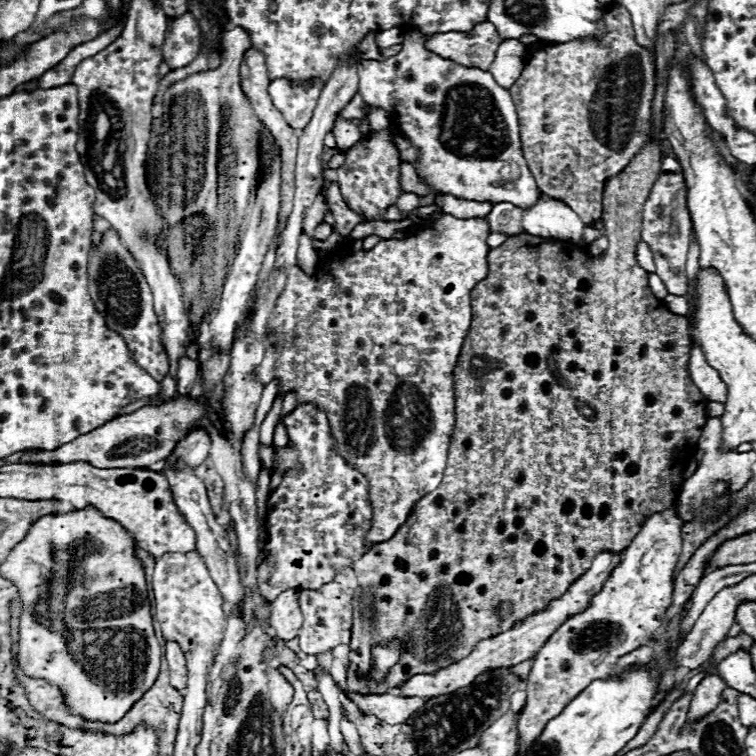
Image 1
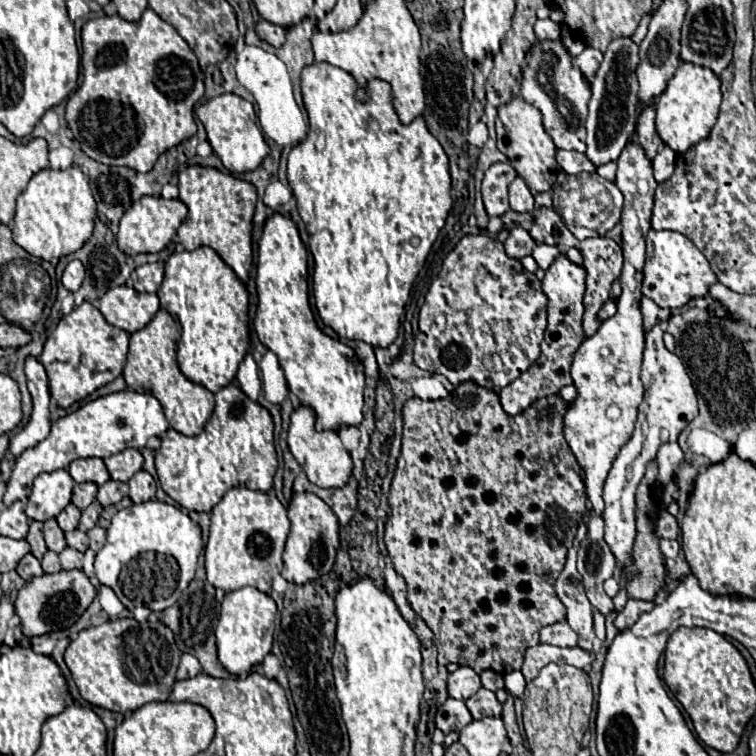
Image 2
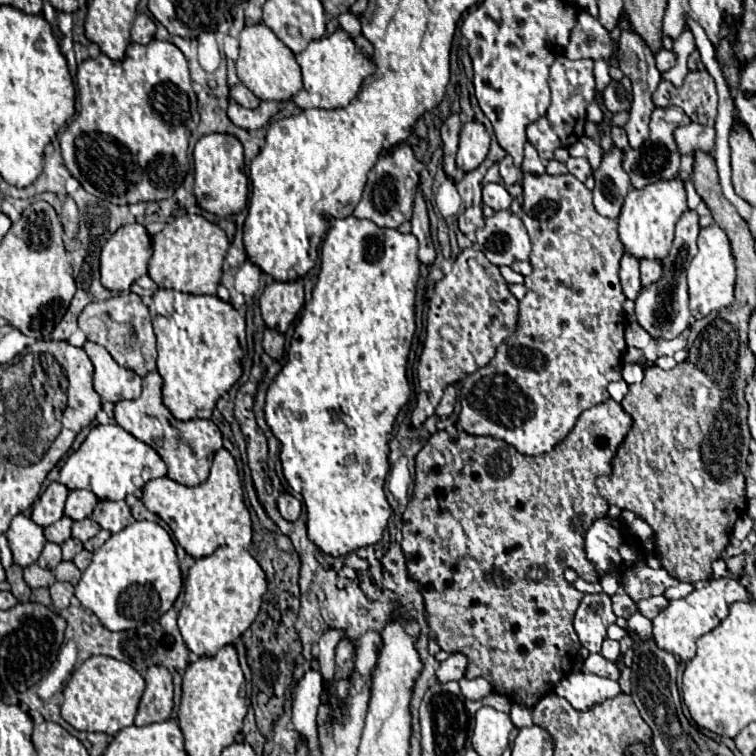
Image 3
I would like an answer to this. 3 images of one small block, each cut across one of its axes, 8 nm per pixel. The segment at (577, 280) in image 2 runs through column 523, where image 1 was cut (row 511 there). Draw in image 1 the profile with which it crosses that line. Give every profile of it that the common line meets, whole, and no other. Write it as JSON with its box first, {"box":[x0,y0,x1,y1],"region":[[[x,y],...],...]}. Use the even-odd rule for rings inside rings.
{"box":[258,214,490,546],"region":[[[442,214],[442,218],[436,220],[436,222],[430,222],[430,220],[422,222],[408,238],[404,238],[404,240],[380,240],[368,252],[360,250],[356,254],[350,254],[346,250],[346,246],[340,246],[338,250],[334,250],[330,254],[330,258],[322,266],[318,266],[314,276],[306,276],[298,266],[292,266],[290,272],[288,272],[286,288],[280,294],[280,298],[276,300],[276,306],[270,314],[268,334],[264,336],[264,360],[258,366],[258,378],[264,386],[268,382],[272,382],[274,378],[278,378],[282,392],[296,390],[300,402],[314,402],[326,412],[326,416],[330,420],[332,434],[338,440],[340,454],[352,466],[356,466],[370,482],[370,504],[372,504],[372,510],[374,510],[372,528],[370,528],[368,538],[366,538],[370,546],[392,538],[396,534],[396,530],[406,522],[406,518],[410,516],[416,502],[422,496],[430,494],[434,488],[438,488],[438,484],[442,482],[444,468],[446,468],[446,456],[448,456],[448,448],[450,448],[450,438],[452,438],[452,432],[454,432],[454,380],[452,380],[452,372],[454,372],[456,360],[460,356],[460,350],[462,350],[466,332],[470,328],[470,320],[472,320],[470,290],[480,280],[484,280],[486,274],[488,274],[488,264],[486,264],[486,254],[490,250],[486,246],[488,234],[490,232],[488,232],[488,224],[486,224],[484,218],[458,220],[450,214]]]}

